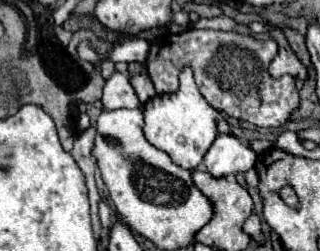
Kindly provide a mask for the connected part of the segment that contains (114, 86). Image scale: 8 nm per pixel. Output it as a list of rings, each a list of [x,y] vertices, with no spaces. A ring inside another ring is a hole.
[[[114,72],[104,84],[104,96],[102,104],[106,110],[118,110],[118,108],[138,108],[140,102],[136,98],[134,88],[128,82],[128,76],[122,72]]]

